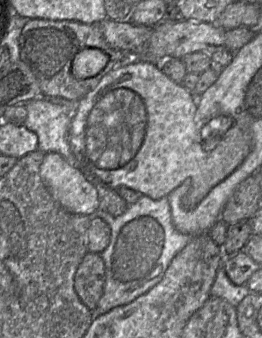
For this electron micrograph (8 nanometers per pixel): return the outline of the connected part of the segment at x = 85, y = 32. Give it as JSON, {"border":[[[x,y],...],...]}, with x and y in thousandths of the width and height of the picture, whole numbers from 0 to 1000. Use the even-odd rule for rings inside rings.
{"border":[[[111,56],[73,109],[73,172],[137,228],[160,287],[237,287],[302,299],[359,263],[382,237],[431,204],[489,180],[489,163],[424,139],[401,118],[382,71],[321,71],[294,62]],[[321,145],[382,145],[408,166],[408,192],[366,225],[294,237],[271,219],[271,189],[294,157]]]}

